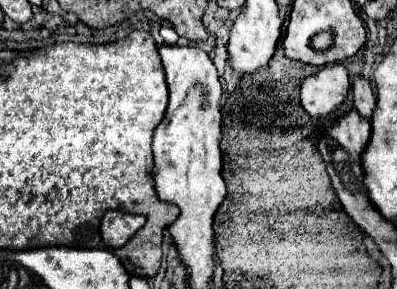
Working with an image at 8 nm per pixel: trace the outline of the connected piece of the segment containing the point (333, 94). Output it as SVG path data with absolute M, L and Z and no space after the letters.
M334 64L333 67L325 67L303 81L301 105L315 119L327 117L333 109L337 109L345 101L349 87L351 81L343 65Z

